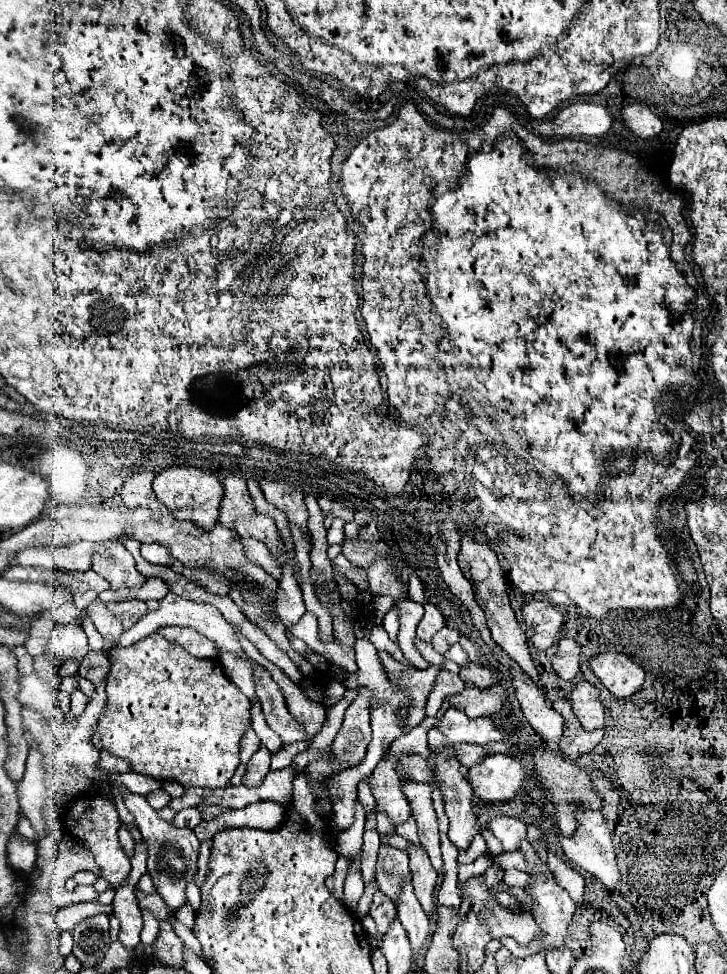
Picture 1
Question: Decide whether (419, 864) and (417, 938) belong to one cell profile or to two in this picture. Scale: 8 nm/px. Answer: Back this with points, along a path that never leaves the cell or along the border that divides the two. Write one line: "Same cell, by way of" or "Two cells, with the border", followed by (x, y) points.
Two cells, with the border (410, 879), (413, 885), (415, 898), (418, 898), (418, 901), (420, 902), (422, 909), (430, 918)

